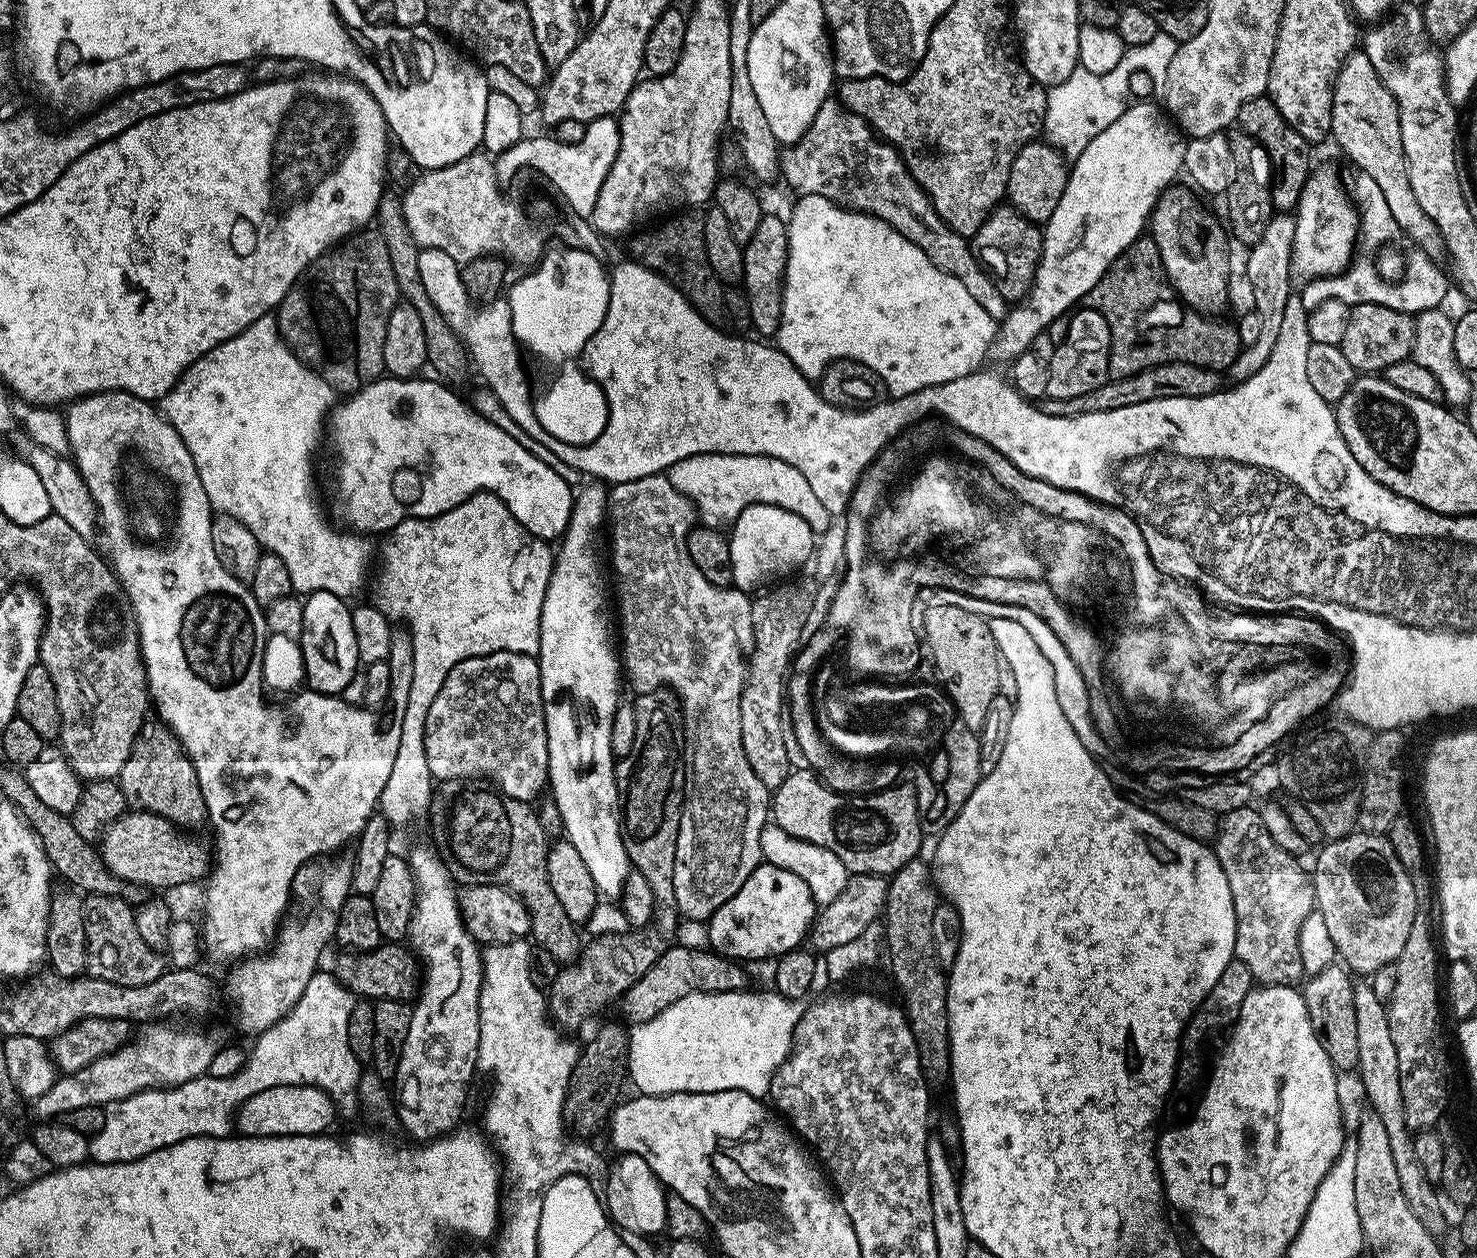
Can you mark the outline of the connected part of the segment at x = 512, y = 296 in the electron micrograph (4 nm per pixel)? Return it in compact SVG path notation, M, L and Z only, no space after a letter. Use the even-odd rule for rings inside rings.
M562 246L556 250L549 249L532 271L509 287L507 293L508 308L511 311L512 335L525 348L530 348L538 357L554 365L562 366L546 390L535 399L533 408L538 416L538 422L545 427L547 434L556 432L556 438L576 440L592 440L596 432L600 432L604 424L604 400L602 392L596 392L597 385L590 382L579 366L564 366L576 356L580 356L589 338L601 328L605 320L606 310L609 308L609 273L603 268L602 261L597 255L586 250L575 250L569 246Z

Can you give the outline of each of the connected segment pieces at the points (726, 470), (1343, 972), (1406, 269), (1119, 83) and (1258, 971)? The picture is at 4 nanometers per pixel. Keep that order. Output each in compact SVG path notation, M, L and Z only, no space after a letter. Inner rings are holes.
M698 454L669 468L667 478L692 501L701 525L717 530L731 529L751 504L769 504L798 514L819 534L832 525L834 513L822 506L810 482L786 462L769 456L735 456L734 454Z
M1334 962L1320 972L1313 972L1303 981L1302 991L1310 1022L1330 1058L1341 1072L1359 1069L1358 1025L1354 1015L1354 976L1343 963Z
M1356 170L1353 171L1352 184L1350 180L1350 196L1353 201L1358 202L1358 211L1360 213L1359 235L1362 239L1352 257L1352 263L1347 269L1335 276L1323 276L1316 280L1316 292L1314 280L1309 280L1303 285L1299 293L1300 301L1303 302L1305 309L1311 310L1316 308L1322 302L1326 302L1324 296L1329 296L1331 300L1337 300L1346 305L1354 304L1377 304L1378 306L1390 306L1390 310L1407 312L1415 314L1425 312L1431 308L1441 307L1448 296L1448 280L1444 277L1444 272L1435 264L1433 257L1414 243L1409 243L1405 239L1403 230L1394 222L1394 214L1390 214L1390 206L1386 198L1382 198L1382 190L1378 190L1378 182L1370 178L1370 174Z
M1125 51L1114 69L1104 74L1094 74L1078 66L1065 81L1047 89L1048 101L1042 132L1047 143L1058 149L1061 156L1076 161L1082 150L1086 150L1086 146L1090 146L1090 142L1094 142L1094 138L1098 138L1098 134L1110 126L1110 122L1118 122L1118 118L1122 118L1130 103L1130 74L1142 66L1142 60L1136 56L1139 55L1135 51Z
M1252 806L1239 808L1219 817L1218 831L1214 837L1214 851L1226 874L1226 882L1230 882L1230 898L1234 898L1235 959L1246 962L1257 985L1299 985L1305 979L1306 973L1302 966L1302 954L1298 950L1298 934L1302 930L1302 922L1306 922L1306 918L1316 906L1311 875L1306 874L1306 868L1304 872L1303 866L1299 864L1301 861L1295 855L1275 844L1263 825L1259 811Z

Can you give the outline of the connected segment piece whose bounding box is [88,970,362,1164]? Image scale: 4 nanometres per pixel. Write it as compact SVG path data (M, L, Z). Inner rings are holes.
M318 970L310 978L310 982L306 984L306 990L302 992L302 998L298 1000L295 1007L288 1012L288 1015L284 1019L278 1021L274 1026L267 1028L265 1032L259 1033L255 1037L256 1045L253 1046L252 1052L244 1063L244 1068L234 1073L232 1077L228 1078L214 1078L209 1074L202 1075L196 1080L191 1080L185 1084L180 1084L177 1088L151 1088L145 1092L139 1092L134 1094L132 1097L128 1097L125 1100L120 1100L116 1103L107 1105L104 1114L104 1125L102 1130L96 1133L95 1136L91 1137L88 1146L88 1155L95 1163L98 1164L129 1164L131 1160L137 1160L142 1158L146 1154L150 1154L154 1150L162 1150L163 1148L169 1148L174 1146L178 1142L182 1142L186 1138L194 1138L195 1136L227 1136L233 1131L234 1128L234 1117L239 1112L240 1107L250 1099L254 1094L262 1094L262 1090L270 1090L274 1086L294 1086L295 1084L303 1084L304 1086L314 1086L315 1088L321 1088L326 1095L338 1105L338 1112L341 1117L357 1115L358 1112L358 1101L356 1098L356 1089L359 1086L359 1080L362 1075L362 1064L356 1060L354 1053L350 1050L349 1043L349 1023L351 1018L351 1012L354 1010L357 1004L357 997L348 989L345 984L342 983L335 975L332 976L325 970Z

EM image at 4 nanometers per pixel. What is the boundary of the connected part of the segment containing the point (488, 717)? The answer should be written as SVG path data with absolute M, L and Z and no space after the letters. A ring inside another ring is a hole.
M491 652L485 656L475 656L474 658L466 658L462 662L458 662L458 666L454 666L446 674L446 682L442 682L442 690L438 690L438 698L434 698L434 703L430 705L430 714L426 714L426 734L424 735L426 742L426 763L430 766L430 774L433 781L436 782L464 782L469 778L480 778L476 776L489 776L492 780L497 780L499 791L503 792L505 796L514 798L515 800L527 800L529 802L535 801L535 796L540 791L545 791L548 783L548 734L547 722L544 720L544 703L542 702L542 690L540 689L540 661L537 657L527 656L521 652Z

